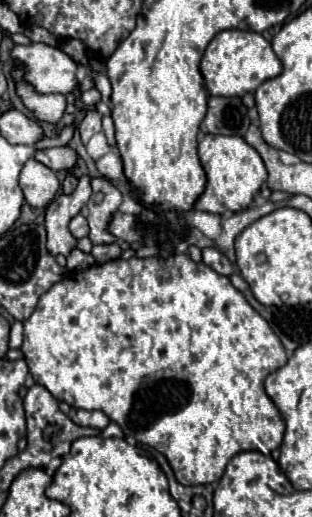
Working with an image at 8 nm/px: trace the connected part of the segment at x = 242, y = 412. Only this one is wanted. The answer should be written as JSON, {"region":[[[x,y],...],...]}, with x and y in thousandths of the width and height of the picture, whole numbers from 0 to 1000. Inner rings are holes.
{"region":[[[558,491],[532,503],[519,499],[417,499],[417,503],[359,503],[340,511],[301,511],[282,522],[231,526],[231,534],[205,534],[186,549],[173,549],[122,584],[115,600],[96,615],[77,619],[77,692],[90,700],[96,723],[115,743],[135,743],[160,754],[160,762],[186,774],[205,774],[224,785],[263,789],[263,793],[321,793],[340,797],[340,805],[372,816],[397,843],[410,851],[436,851],[474,863],[494,863],[506,874],[519,874],[551,901],[564,928],[596,940],[622,936],[686,936],[712,925],[712,913],[744,882],[821,870],[846,880],[872,870],[897,867],[910,847],[910,812],[897,809],[891,789],[846,758],[846,731],[904,712],[923,696],[904,662],[891,650],[878,650],[872,634],[853,627],[853,619],[788,584],[788,576],[744,553],[737,538],[692,530],[673,515],[654,507],[622,507],[596,491]]]}

